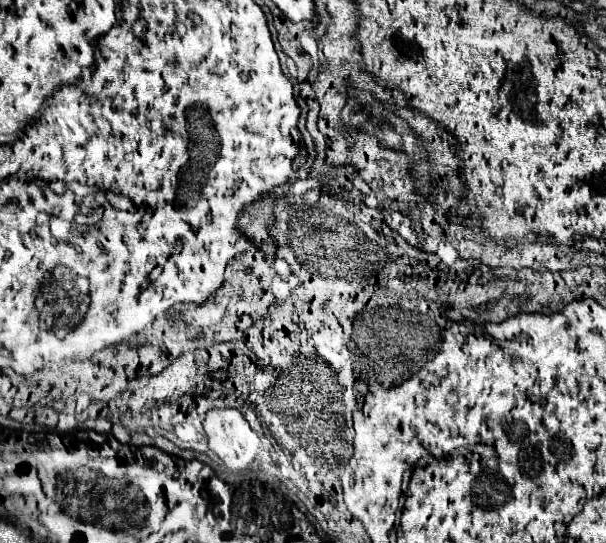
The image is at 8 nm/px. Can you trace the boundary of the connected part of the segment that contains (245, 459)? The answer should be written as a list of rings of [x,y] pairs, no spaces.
[[[213,408],[203,420],[209,448],[231,472],[249,470],[259,450],[259,436],[235,408]]]

